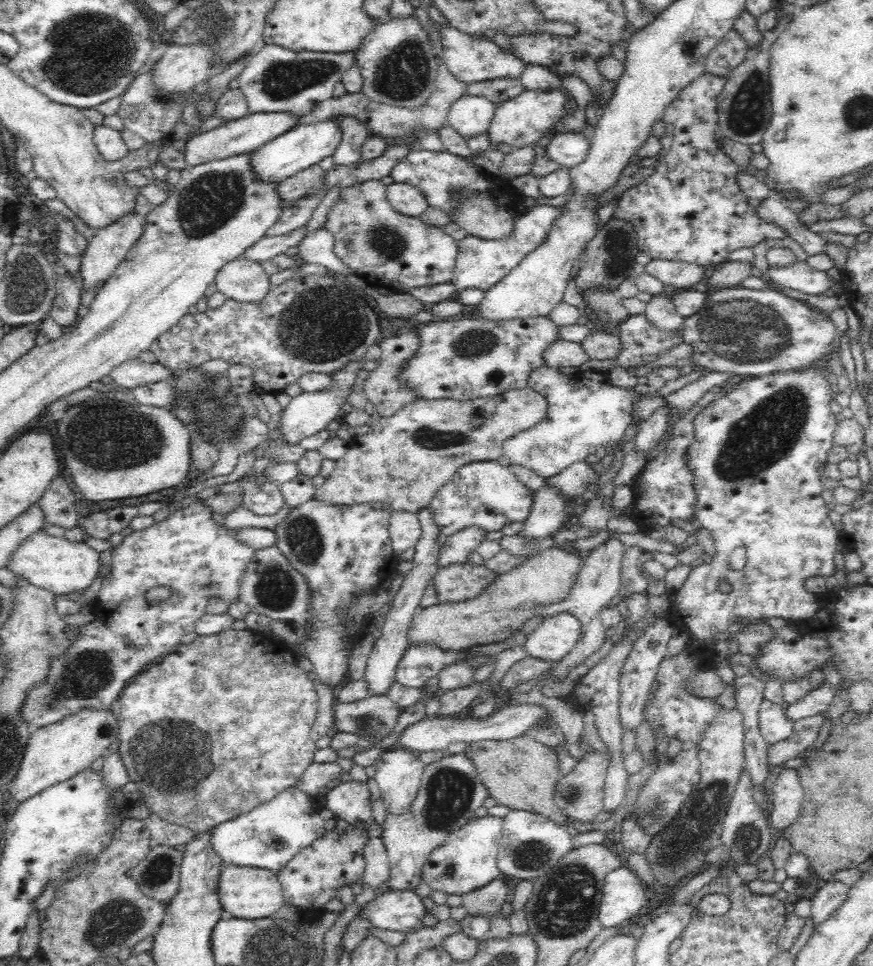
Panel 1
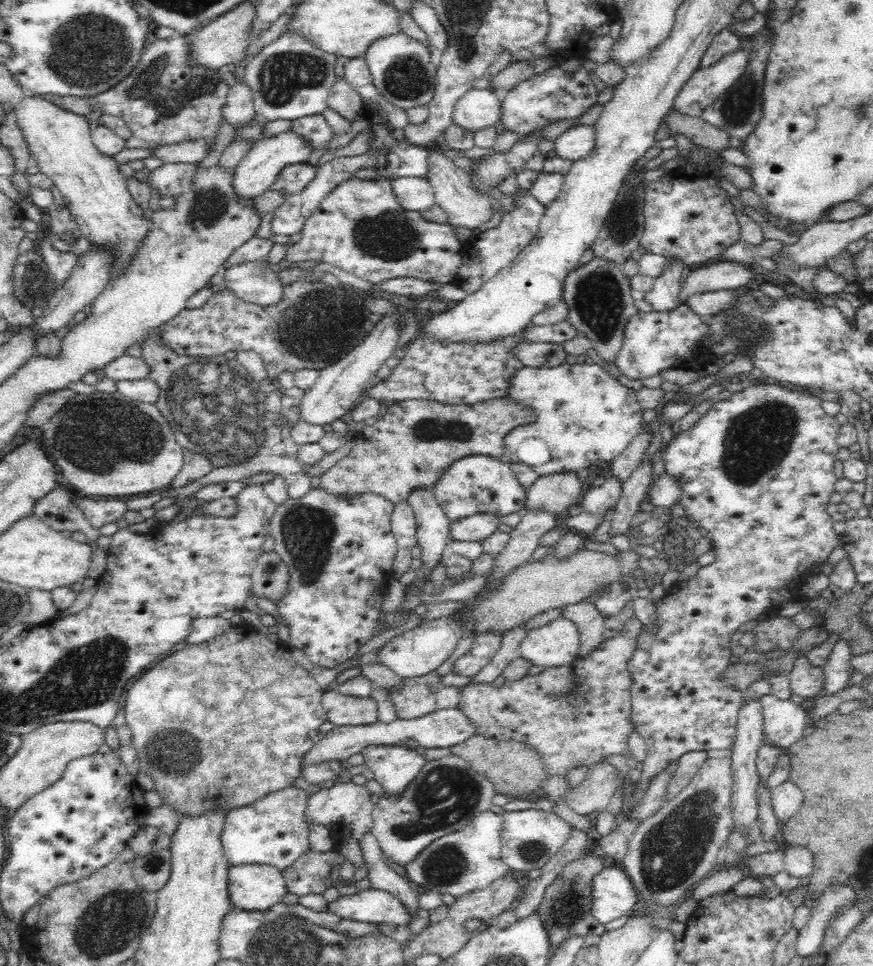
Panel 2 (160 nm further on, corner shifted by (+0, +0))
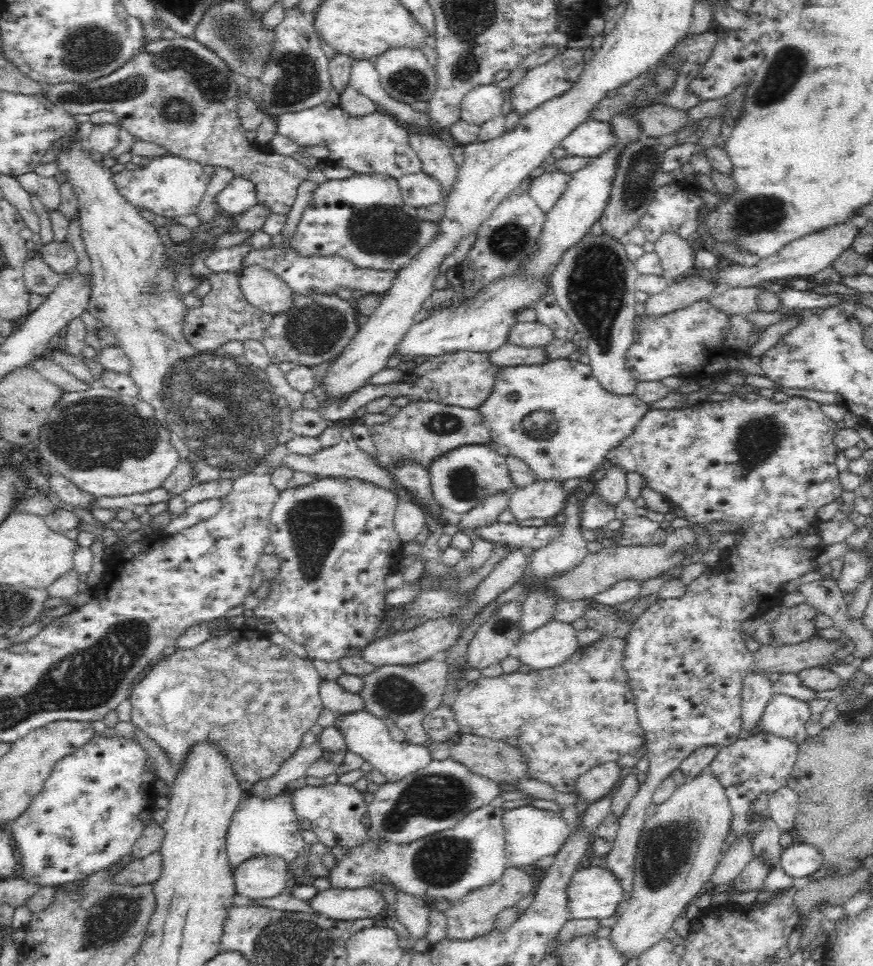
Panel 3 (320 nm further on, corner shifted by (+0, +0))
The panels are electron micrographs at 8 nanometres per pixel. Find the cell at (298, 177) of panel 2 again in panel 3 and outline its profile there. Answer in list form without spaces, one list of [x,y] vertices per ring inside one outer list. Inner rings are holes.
[[[175,38],[157,41],[146,41],[143,50],[125,62],[118,70],[94,78],[90,82],[58,82],[58,84],[40,84],[44,87],[44,94],[52,104],[76,116],[78,114],[92,114],[98,110],[112,111],[117,118],[118,125],[126,128],[134,138],[153,142],[164,147],[166,152],[175,156],[195,160],[202,166],[226,168],[236,177],[245,178],[252,182],[257,195],[257,205],[265,206],[274,214],[288,216],[298,194],[298,186],[304,180],[322,184],[327,178],[318,170],[307,170],[296,159],[284,153],[268,154],[256,142],[252,143],[246,136],[248,130],[242,128],[238,103],[240,102],[240,86],[236,83],[236,74],[218,57],[214,51],[196,41],[194,38]]]

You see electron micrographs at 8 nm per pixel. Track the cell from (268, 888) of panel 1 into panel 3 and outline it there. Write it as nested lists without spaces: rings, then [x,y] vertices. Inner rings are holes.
[[[260,854],[233,869],[235,891],[250,900],[272,898],[285,889],[290,877],[288,862],[273,854]]]

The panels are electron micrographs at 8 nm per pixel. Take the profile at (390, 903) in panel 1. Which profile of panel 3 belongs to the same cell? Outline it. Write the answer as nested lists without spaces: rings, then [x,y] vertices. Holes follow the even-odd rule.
[[[331,886],[317,891],[306,903],[314,913],[336,921],[374,917],[387,906],[384,897],[372,887],[339,889]]]

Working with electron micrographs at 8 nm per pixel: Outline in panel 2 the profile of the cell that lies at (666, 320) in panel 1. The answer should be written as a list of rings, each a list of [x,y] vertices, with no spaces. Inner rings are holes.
[[[666,256],[666,266],[662,274],[655,278],[652,290],[644,296],[655,312],[675,310],[681,304],[679,291],[688,269],[680,259]]]

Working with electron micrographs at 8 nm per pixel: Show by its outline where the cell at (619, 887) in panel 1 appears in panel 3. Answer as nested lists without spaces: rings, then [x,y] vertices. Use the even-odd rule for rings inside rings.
[[[588,866],[576,870],[570,878],[570,884],[566,886],[566,897],[568,897],[568,910],[570,919],[606,919],[613,916],[619,902],[628,898],[618,879],[610,870],[598,866]]]

